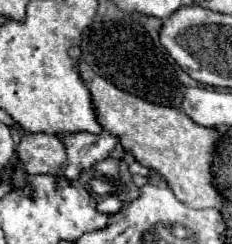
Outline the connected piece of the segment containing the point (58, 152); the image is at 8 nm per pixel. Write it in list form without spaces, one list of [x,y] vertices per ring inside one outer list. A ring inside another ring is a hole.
[[[44,132],[24,134],[18,144],[18,156],[26,164],[28,174],[56,174],[66,162],[60,140],[54,140]]]

